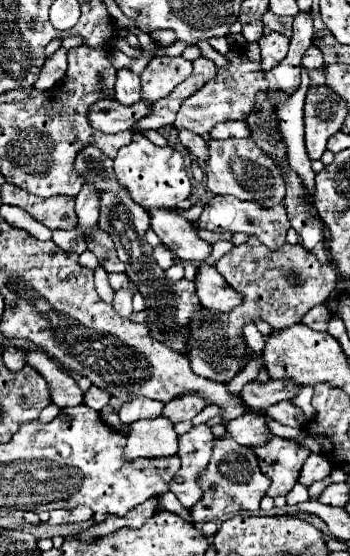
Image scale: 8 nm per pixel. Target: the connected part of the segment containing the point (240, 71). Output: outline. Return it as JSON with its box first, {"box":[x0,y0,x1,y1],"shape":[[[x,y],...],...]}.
{"box":[175,49,269,137],"shape":[[[231,49],[231,53],[227,55],[227,59],[231,59],[231,67],[229,69],[219,69],[217,79],[211,79],[209,83],[205,83],[205,87],[201,87],[193,97],[185,99],[185,103],[181,105],[181,109],[177,111],[177,119],[175,119],[175,129],[189,129],[201,137],[207,137],[209,131],[217,125],[217,123],[225,123],[225,121],[237,121],[237,119],[247,119],[247,115],[251,113],[253,105],[255,105],[255,93],[257,91],[267,91],[269,85],[263,79],[263,71],[257,63],[249,61],[243,51],[239,49]]]}

